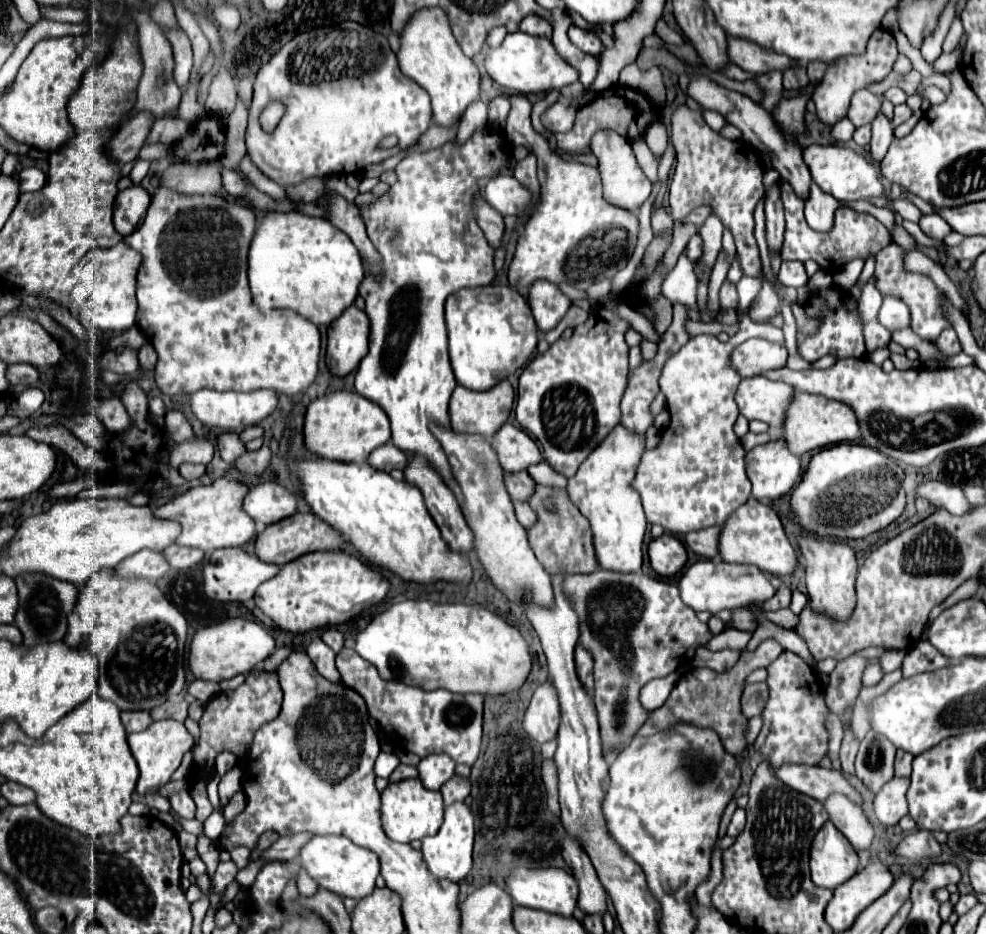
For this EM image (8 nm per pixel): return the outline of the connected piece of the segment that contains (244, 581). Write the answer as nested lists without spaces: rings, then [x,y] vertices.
[[[242,548],[214,550],[202,572],[204,574],[204,594],[210,600],[218,600],[218,602],[248,602],[254,596],[256,588],[262,582],[276,576],[278,570],[280,570],[280,566],[266,564],[266,562],[258,560],[254,554],[246,554]]]

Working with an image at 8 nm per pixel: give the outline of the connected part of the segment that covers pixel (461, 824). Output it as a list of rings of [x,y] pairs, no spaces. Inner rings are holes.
[[[450,804],[444,814],[444,824],[434,836],[422,838],[422,854],[424,860],[434,874],[434,878],[446,878],[452,882],[460,882],[472,868],[472,844],[474,844],[474,814],[468,804]]]

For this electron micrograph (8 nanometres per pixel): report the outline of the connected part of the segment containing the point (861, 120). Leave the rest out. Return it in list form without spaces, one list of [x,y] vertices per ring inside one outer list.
[[[858,90],[852,96],[852,104],[848,110],[848,118],[856,124],[856,126],[864,126],[864,124],[872,124],[874,116],[878,116],[882,106],[882,96],[872,94],[870,90]]]

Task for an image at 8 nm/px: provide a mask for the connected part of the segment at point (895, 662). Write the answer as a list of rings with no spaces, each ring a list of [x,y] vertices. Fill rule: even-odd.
[[[886,650],[879,659],[883,672],[886,674],[900,668],[905,656],[906,650]]]

